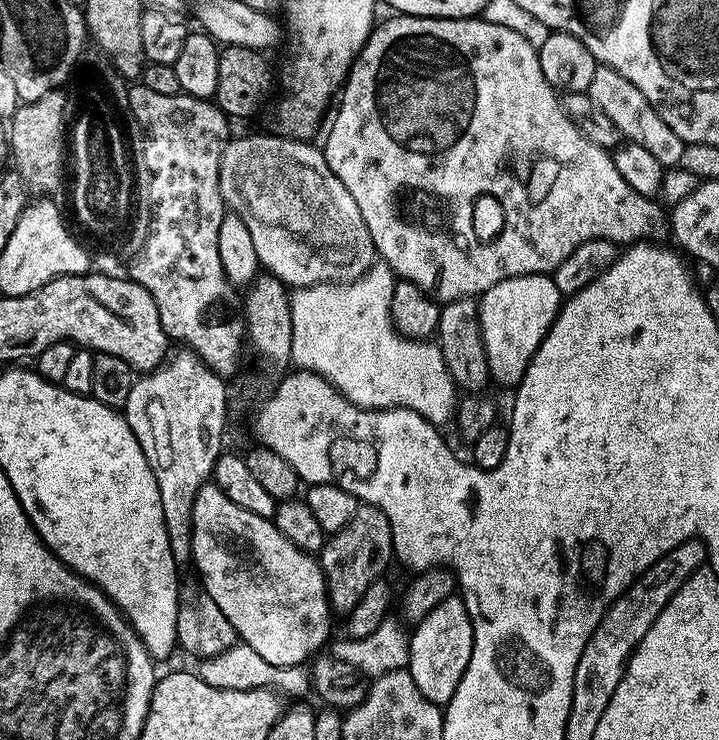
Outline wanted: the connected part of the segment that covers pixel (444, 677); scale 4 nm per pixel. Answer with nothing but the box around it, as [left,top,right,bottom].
[406,595,473,706]

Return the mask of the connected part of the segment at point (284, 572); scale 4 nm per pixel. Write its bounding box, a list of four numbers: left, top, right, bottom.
[191,482,334,667]

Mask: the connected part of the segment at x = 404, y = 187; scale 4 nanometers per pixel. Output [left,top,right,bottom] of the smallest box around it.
[322,14,670,305]

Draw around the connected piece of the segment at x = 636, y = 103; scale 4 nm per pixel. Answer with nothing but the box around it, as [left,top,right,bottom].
[587,66,686,165]

